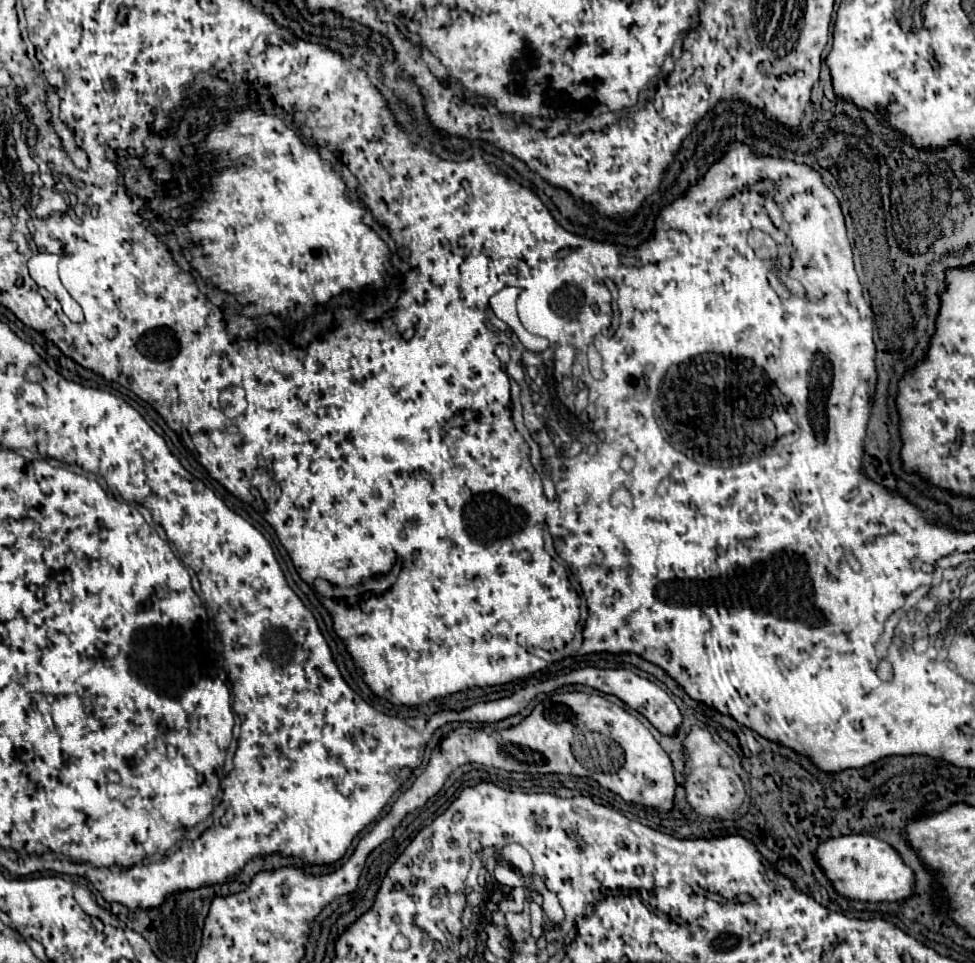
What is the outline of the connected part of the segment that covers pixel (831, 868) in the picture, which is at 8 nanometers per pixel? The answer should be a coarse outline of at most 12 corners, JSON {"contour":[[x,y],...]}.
{"contour":[[871,834],[827,840],[817,858],[835,890],[905,902],[913,870]]}

